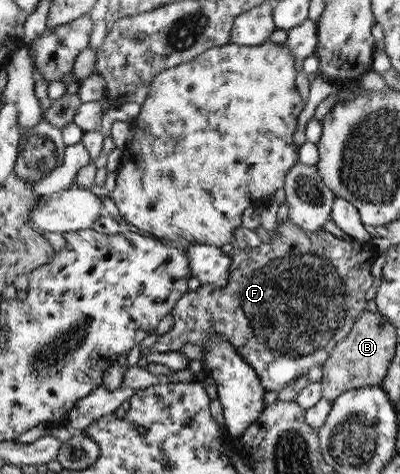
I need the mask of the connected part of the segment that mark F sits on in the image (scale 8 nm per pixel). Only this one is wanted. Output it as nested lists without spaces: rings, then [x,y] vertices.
[[[289,221],[277,222],[277,233],[272,241],[250,250],[236,251],[232,273],[228,267],[228,285],[216,289],[210,283],[188,292],[176,302],[174,326],[152,345],[152,352],[181,351],[188,343],[206,345],[214,334],[226,336],[236,352],[259,374],[260,383],[267,391],[280,391],[308,373],[314,365],[322,365],[342,338],[354,329],[355,320],[366,309],[366,291],[372,285],[370,267],[377,259],[371,243],[362,243],[348,236],[334,237],[324,229],[304,230]]]

